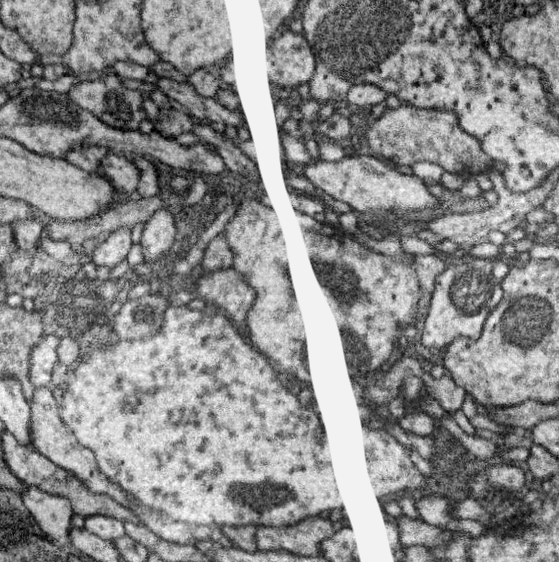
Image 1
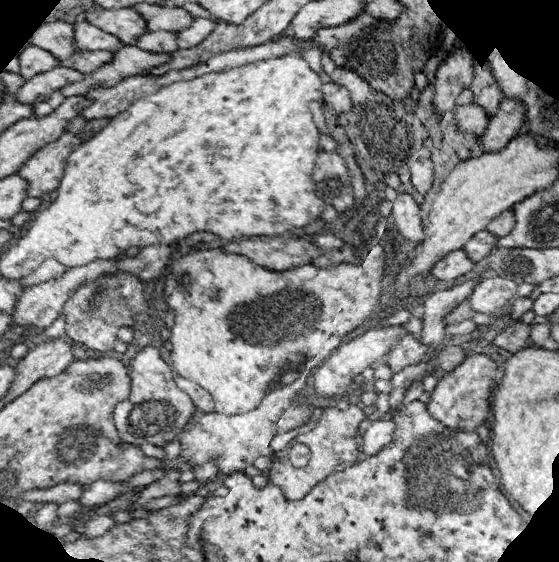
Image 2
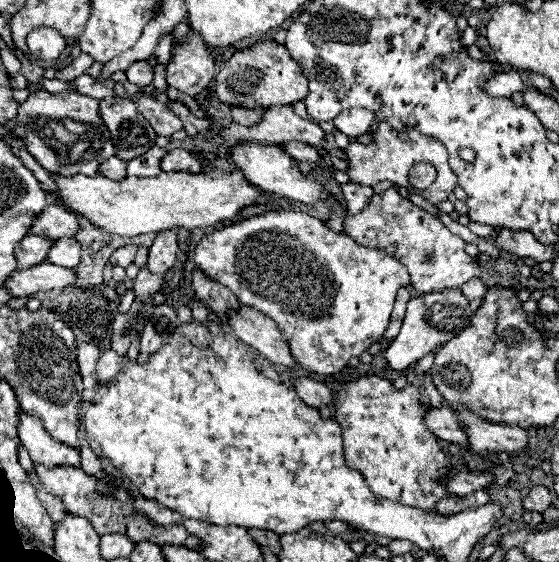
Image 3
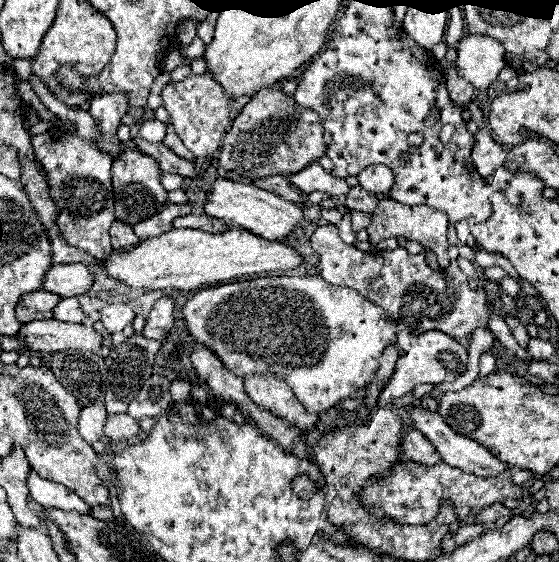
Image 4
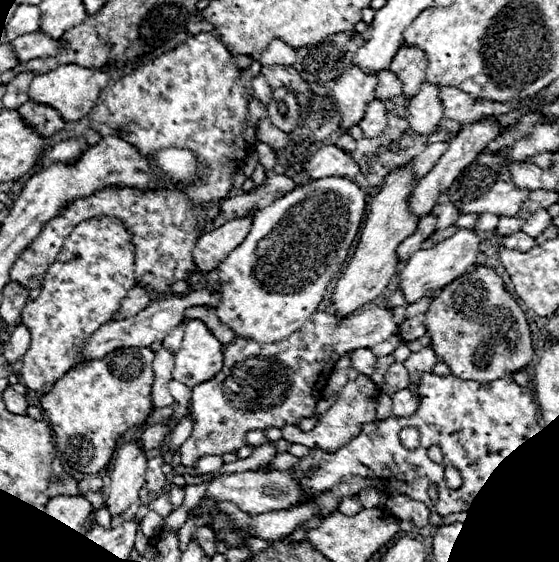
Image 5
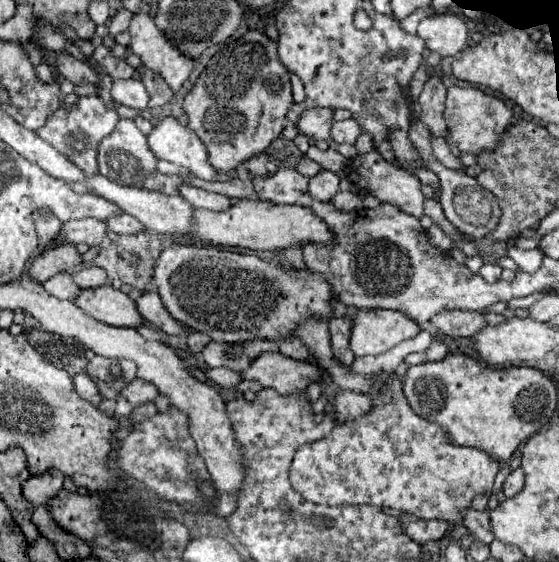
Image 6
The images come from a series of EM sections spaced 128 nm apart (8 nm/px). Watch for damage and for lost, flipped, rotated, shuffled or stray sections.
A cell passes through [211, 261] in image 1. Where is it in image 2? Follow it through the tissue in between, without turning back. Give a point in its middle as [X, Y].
[334, 250]

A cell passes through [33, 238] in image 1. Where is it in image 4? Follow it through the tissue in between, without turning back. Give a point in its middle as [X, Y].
[68, 309]

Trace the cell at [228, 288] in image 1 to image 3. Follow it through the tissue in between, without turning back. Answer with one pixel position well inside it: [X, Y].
[256, 331]

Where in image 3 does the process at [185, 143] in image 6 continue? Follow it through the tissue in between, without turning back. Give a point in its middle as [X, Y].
[273, 170]

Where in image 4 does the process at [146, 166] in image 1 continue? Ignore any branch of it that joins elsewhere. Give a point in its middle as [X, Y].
[193, 221]

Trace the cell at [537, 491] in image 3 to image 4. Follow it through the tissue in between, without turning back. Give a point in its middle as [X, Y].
[544, 544]

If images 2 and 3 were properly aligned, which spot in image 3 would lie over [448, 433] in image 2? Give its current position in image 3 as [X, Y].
[303, 70]

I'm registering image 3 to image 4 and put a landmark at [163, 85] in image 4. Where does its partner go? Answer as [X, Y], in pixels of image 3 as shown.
[150, 30]

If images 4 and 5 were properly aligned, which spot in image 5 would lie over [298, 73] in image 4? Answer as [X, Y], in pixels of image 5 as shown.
[525, 388]

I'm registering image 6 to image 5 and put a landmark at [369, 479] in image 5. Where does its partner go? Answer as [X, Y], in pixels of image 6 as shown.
[425, 138]

